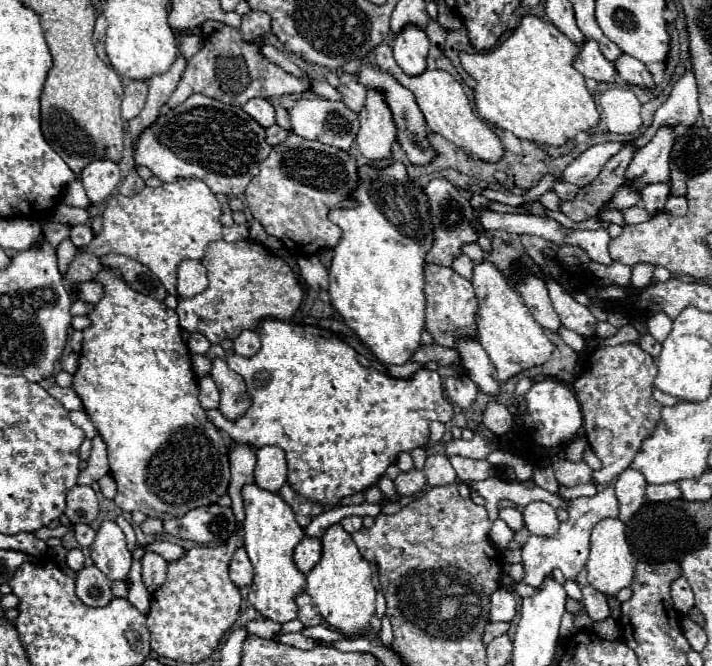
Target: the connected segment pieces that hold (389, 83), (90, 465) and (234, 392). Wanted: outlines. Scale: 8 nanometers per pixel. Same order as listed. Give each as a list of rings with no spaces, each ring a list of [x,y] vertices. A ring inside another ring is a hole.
[[[363,63],[363,65],[359,67],[357,79],[359,79],[359,83],[363,83],[367,89],[377,89],[377,91],[383,93],[385,103],[387,103],[387,107],[391,109],[391,115],[393,115],[393,121],[395,121],[395,127],[397,127],[397,141],[401,143],[401,147],[403,147],[403,151],[407,153],[409,161],[411,161],[413,165],[427,165],[427,163],[431,163],[431,161],[437,157],[437,151],[431,147],[431,143],[429,143],[429,139],[427,139],[429,129],[427,129],[425,117],[423,117],[419,105],[415,103],[415,95],[413,95],[409,89],[405,89],[393,75],[389,75],[387,71],[383,71],[383,69],[379,69],[379,67],[371,67],[371,65],[367,65],[367,63]]]
[[[97,435],[93,439],[91,457],[87,461],[87,467],[79,473],[79,485],[91,485],[93,481],[99,481],[103,475],[109,473],[109,461],[107,461],[107,447],[103,439]]]
[[[213,359],[213,369],[211,369],[211,377],[219,389],[219,411],[235,421],[239,415],[243,415],[249,405],[251,405],[251,397],[245,391],[245,381],[241,375],[237,375],[235,371],[231,371],[225,363],[225,359]]]

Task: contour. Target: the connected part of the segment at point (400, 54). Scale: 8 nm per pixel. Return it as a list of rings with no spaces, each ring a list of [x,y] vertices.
[[[407,25],[393,41],[395,61],[411,77],[421,75],[427,69],[425,65],[427,51],[429,51],[429,37],[425,35],[423,29],[415,25]]]

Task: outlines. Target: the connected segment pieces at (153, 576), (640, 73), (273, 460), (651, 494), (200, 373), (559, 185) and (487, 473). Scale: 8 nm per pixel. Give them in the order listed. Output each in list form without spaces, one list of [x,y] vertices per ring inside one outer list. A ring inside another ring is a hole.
[[[145,553],[145,557],[141,559],[143,569],[141,569],[141,579],[143,585],[147,587],[149,593],[155,593],[163,583],[165,583],[165,575],[167,575],[167,563],[161,555],[157,553]]]
[[[621,55],[621,57],[615,61],[615,69],[617,69],[617,73],[621,75],[621,79],[623,79],[625,83],[643,87],[643,89],[647,89],[647,91],[655,89],[655,81],[653,81],[651,73],[647,71],[647,67],[645,67],[639,59],[635,59],[635,57],[631,57],[631,55]]]
[[[261,447],[255,451],[255,455],[257,455],[255,485],[271,493],[277,493],[287,481],[285,453],[279,447]]]
[[[675,483],[667,485],[647,485],[647,499],[649,501],[673,501],[679,499],[681,491]]]
[[[191,353],[191,367],[197,379],[203,379],[205,375],[210,373],[210,359],[205,355],[195,355]]]
[[[557,181],[557,183],[553,185],[553,191],[555,191],[563,201],[567,201],[567,199],[573,199],[573,197],[577,195],[579,187],[573,185],[573,183],[567,183],[567,181]]]
[[[451,457],[451,465],[455,467],[459,481],[481,481],[489,479],[494,473],[493,465],[487,460]]]

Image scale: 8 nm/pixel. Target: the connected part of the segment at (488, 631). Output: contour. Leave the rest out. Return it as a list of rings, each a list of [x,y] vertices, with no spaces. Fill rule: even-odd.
[[[489,623],[489,625],[485,627],[485,633],[483,633],[483,643],[489,645],[495,637],[507,633],[507,629],[509,629],[509,623]]]

